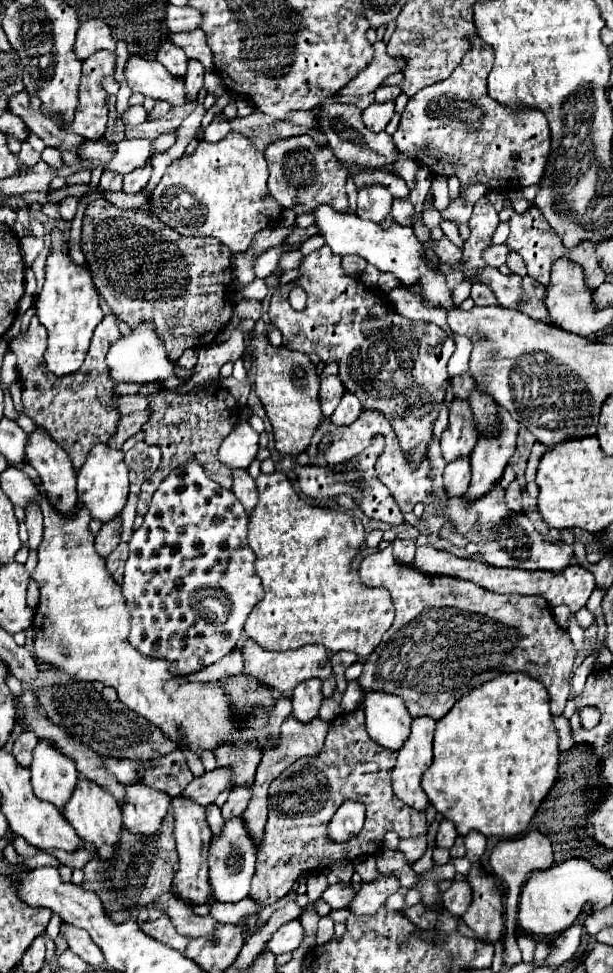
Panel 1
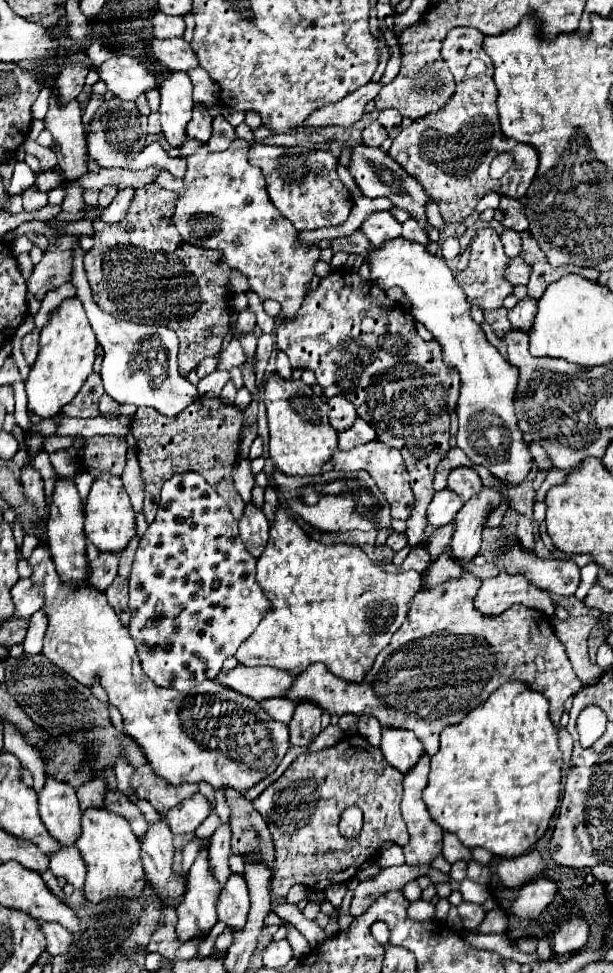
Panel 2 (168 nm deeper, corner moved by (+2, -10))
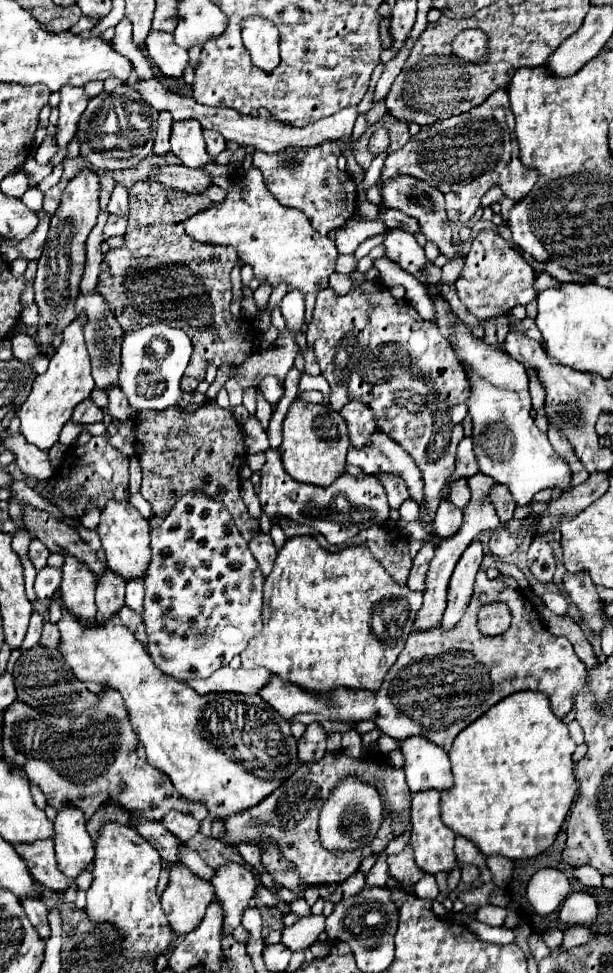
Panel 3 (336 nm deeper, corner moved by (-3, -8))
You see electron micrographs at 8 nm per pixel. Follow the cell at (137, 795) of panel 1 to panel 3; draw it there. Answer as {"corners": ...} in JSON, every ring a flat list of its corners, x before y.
{"corners":[[180,861,166,863,164,869,170,873,170,881,162,893,162,909,172,931,184,935,204,917,208,903,214,899,214,889,210,881,194,875]]}

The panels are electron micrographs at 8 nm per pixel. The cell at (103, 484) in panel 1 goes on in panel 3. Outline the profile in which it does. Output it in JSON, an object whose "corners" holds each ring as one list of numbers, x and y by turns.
{"corners":[[108,501,100,515,98,535,102,541,102,549,106,553,106,565,114,573,122,575,124,579,144,577,144,571,150,561,150,523,130,505,130,501]]}

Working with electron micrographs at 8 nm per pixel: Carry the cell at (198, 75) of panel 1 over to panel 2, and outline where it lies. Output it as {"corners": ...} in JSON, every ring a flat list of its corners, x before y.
{"corners":[[197,103,193,107,193,119,187,127,187,135,191,139,197,139,199,143,207,143,211,139,211,123,213,123,213,117,209,115,207,107]]}

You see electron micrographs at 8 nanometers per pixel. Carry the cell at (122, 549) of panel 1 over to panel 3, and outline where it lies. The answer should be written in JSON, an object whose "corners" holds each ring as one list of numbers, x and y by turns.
{"corners":[[124,605,122,609,120,609,120,619,122,619,122,623,136,635,136,639,138,641,142,641,144,645,146,645,146,633,144,633,144,625,142,625,142,617,138,615,138,613,132,613,130,609,128,609,128,605]]}

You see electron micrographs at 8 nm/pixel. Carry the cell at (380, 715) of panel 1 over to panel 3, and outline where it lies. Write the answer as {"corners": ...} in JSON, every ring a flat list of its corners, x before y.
{"corners":[[408,737,400,743,404,755,406,783,412,793,424,789,448,789,452,787,452,771,448,753,432,745,426,737]]}

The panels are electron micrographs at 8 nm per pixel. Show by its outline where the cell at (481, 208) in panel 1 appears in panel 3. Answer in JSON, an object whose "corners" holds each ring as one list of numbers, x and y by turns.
{"corners":[[484,229,474,237,466,255,466,265,456,281,456,293,466,309,482,321,506,315,516,305,528,305,538,295,534,289,534,269,494,229]]}

